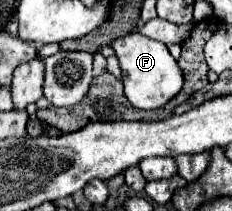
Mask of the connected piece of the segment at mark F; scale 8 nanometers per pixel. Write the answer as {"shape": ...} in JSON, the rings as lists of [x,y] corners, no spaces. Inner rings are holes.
{"shape":[[[130,33],[122,39],[116,39],[112,47],[124,73],[124,93],[136,109],[162,109],[170,99],[174,99],[180,93],[184,85],[184,75],[164,43],[154,41],[142,33]]]}

